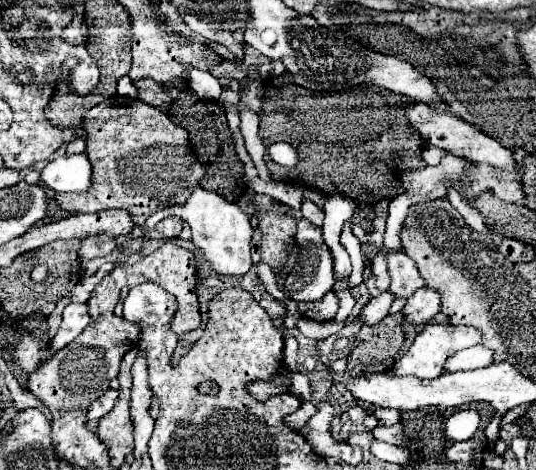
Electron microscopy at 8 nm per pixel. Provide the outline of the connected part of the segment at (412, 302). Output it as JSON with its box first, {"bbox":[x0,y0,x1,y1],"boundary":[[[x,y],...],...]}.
{"bbox":[401,287,441,325],"boundary":[[[423,287],[415,295],[411,295],[405,307],[401,309],[405,321],[411,325],[427,325],[439,311],[441,311],[439,293],[429,287]]]}

